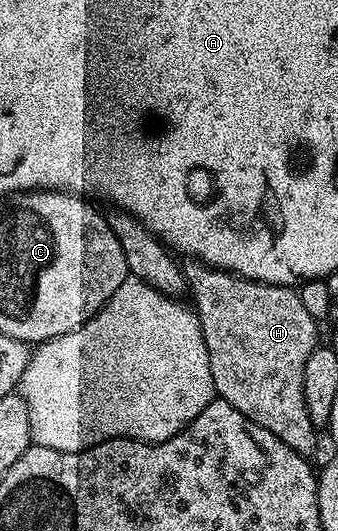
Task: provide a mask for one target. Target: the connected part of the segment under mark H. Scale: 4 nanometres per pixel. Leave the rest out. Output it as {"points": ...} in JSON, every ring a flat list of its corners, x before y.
{"points":[[193,259,186,260,183,268,207,343,214,394,231,403,251,423,271,431,300,457,312,458,319,429,307,415,303,371,311,351,319,345,318,318,303,307,300,292,288,285,264,285]]}

